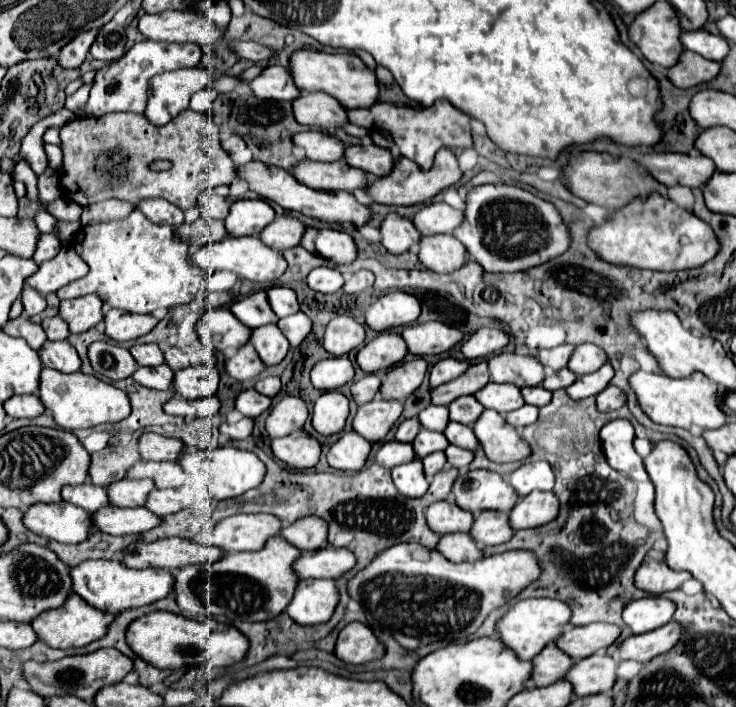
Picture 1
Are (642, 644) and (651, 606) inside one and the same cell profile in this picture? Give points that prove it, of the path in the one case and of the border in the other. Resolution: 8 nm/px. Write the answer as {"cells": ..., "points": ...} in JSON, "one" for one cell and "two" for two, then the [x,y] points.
{"cells":"two","points":[[634,635],[651,632],[652,630],[656,630],[656,628],[661,628],[662,626],[665,626],[666,624],[669,624],[671,621],[673,621]]}

